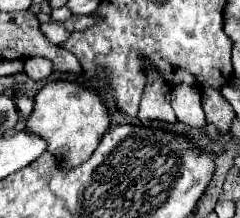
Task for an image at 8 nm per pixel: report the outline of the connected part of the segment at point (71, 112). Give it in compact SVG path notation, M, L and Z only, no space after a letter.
M59 80L43 86L35 96L35 110L27 118L25 130L43 138L47 142L47 152L53 152L55 160L67 168L73 170L75 166L83 164L97 144L101 142L101 136L109 128L109 112L99 96L99 92L89 90L81 84Z

